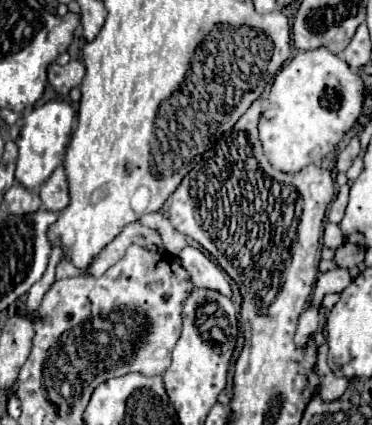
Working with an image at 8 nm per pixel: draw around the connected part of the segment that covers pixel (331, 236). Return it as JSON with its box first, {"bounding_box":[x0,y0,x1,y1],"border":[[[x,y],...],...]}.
{"bounding_box":[324,223,344,250],"border":[[[326,223],[324,227],[324,246],[336,250],[344,243],[344,239],[339,228],[339,225]]]}

